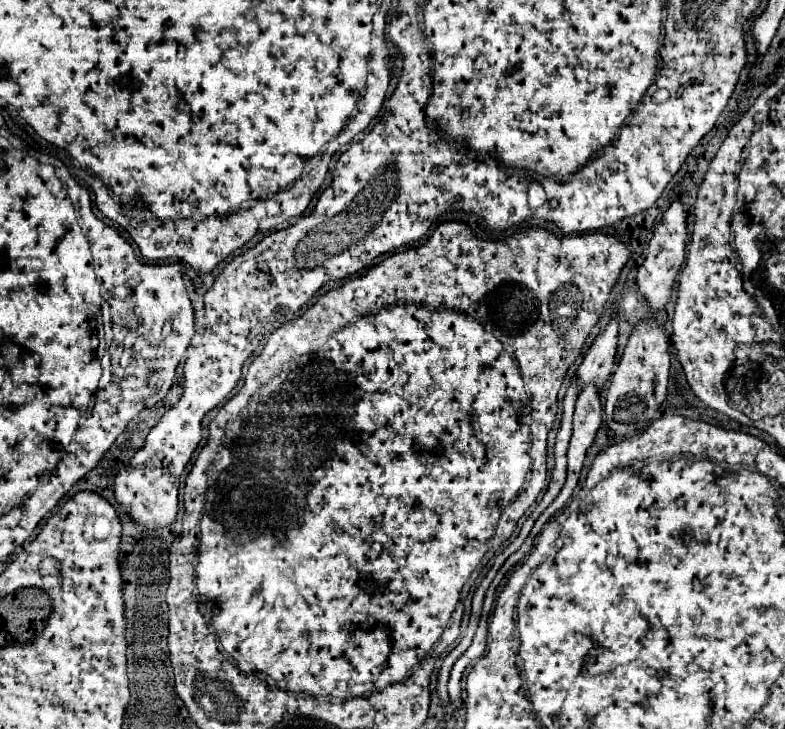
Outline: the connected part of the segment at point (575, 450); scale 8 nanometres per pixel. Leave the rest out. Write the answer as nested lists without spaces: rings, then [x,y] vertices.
[[[586,387],[580,393],[580,397],[576,401],[576,411],[574,411],[574,433],[572,433],[572,441],[570,441],[570,449],[568,449],[568,479],[564,483],[564,489],[556,497],[556,501],[536,521],[528,541],[532,541],[540,533],[542,525],[558,509],[562,509],[564,503],[572,497],[572,493],[574,493],[574,489],[578,485],[578,479],[580,479],[580,471],[584,467],[586,451],[590,449],[600,425],[602,425],[602,403],[600,403],[600,397],[598,397],[594,387]]]

